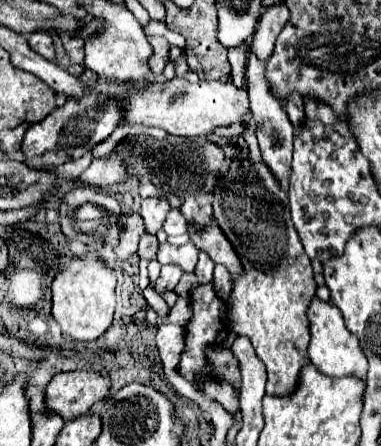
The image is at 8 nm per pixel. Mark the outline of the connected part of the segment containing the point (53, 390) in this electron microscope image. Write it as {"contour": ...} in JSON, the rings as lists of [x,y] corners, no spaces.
{"contour":[[[68,371],[68,373],[58,373],[56,377],[52,377],[48,389],[46,389],[46,405],[48,409],[60,413],[64,417],[64,421],[72,421],[80,415],[86,415],[88,409],[100,401],[106,399],[110,391],[110,379],[94,373],[94,371]]]}

